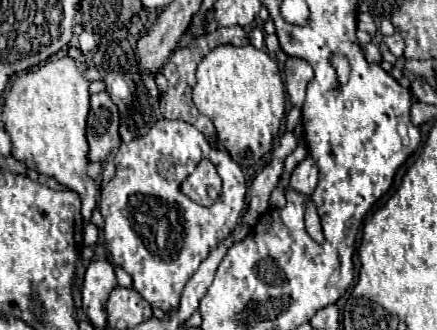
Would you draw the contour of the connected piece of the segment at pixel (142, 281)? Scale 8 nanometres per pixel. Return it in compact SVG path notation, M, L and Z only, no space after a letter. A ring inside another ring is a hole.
M159 119L147 135L137 137L129 143L121 143L113 161L117 165L117 173L101 189L98 205L103 215L102 234L105 237L105 247L111 253L111 259L133 277L133 289L139 291L141 295L145 293L145 301L149 301L151 307L159 307L161 311L171 313L179 307L181 289L185 287L187 279L197 271L199 263L207 257L211 247L215 247L221 237L227 237L231 229L241 221L243 209L247 205L245 175L241 167L227 155L227 151L209 147L207 139L193 125L171 119ZM203 157L209 157L213 161L223 181L221 195L211 207L197 205L181 191L181 183L187 179L191 171L195 171L197 163Z

